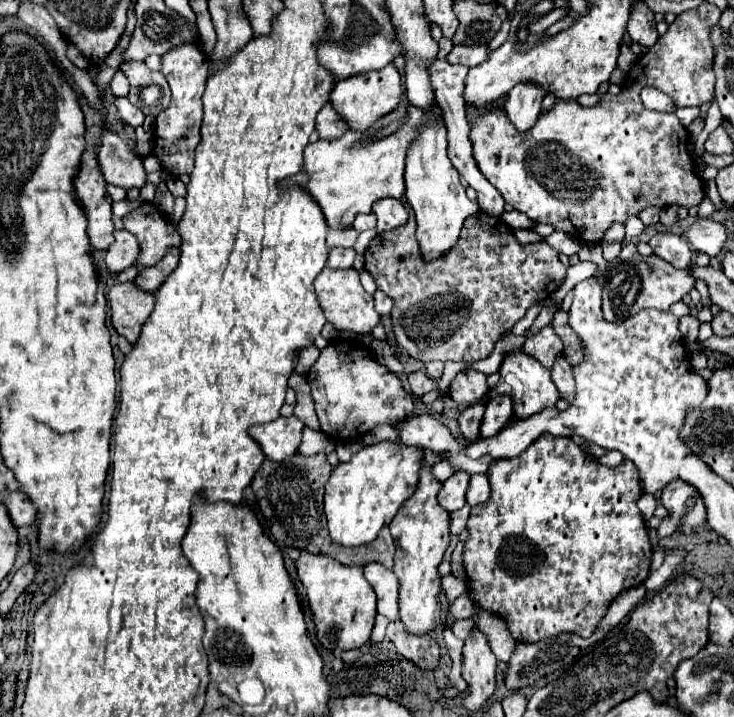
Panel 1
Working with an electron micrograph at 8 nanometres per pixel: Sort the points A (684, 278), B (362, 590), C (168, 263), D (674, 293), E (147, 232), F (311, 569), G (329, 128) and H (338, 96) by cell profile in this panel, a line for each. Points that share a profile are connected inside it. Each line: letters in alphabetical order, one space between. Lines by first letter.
A D
B F
C
E
G
H

